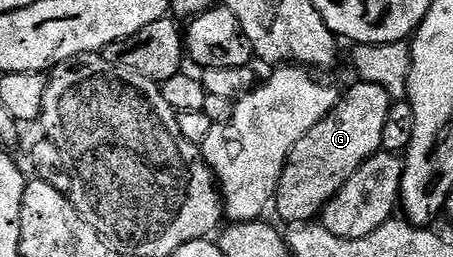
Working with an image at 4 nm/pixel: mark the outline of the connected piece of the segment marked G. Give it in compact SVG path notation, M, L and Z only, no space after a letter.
M361 81L355 84L347 95L345 92L339 98L338 104L330 110L328 117L324 117L324 121L320 121L320 125L308 129L308 133L304 133L304 137L296 141L292 153L286 159L278 182L276 207L278 203L278 215L284 222L290 223L289 225L306 225L317 220L322 214L323 207L334 199L334 195L346 184L348 177L352 177L352 173L356 173L356 169L360 169L364 161L368 161L382 150L384 117L388 117L391 97L384 89L380 89L380 85Z

